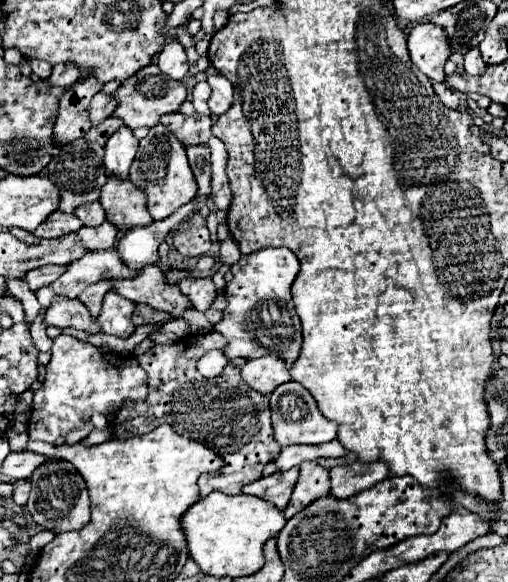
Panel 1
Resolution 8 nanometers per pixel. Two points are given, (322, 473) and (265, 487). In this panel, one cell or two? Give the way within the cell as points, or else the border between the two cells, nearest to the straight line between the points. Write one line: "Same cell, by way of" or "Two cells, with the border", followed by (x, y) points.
Two cells, with the border (283, 511), (286, 509), (286, 506), (290, 501), (292, 492), (296, 487), (296, 482), (298, 481), (300, 473), (299, 467)

